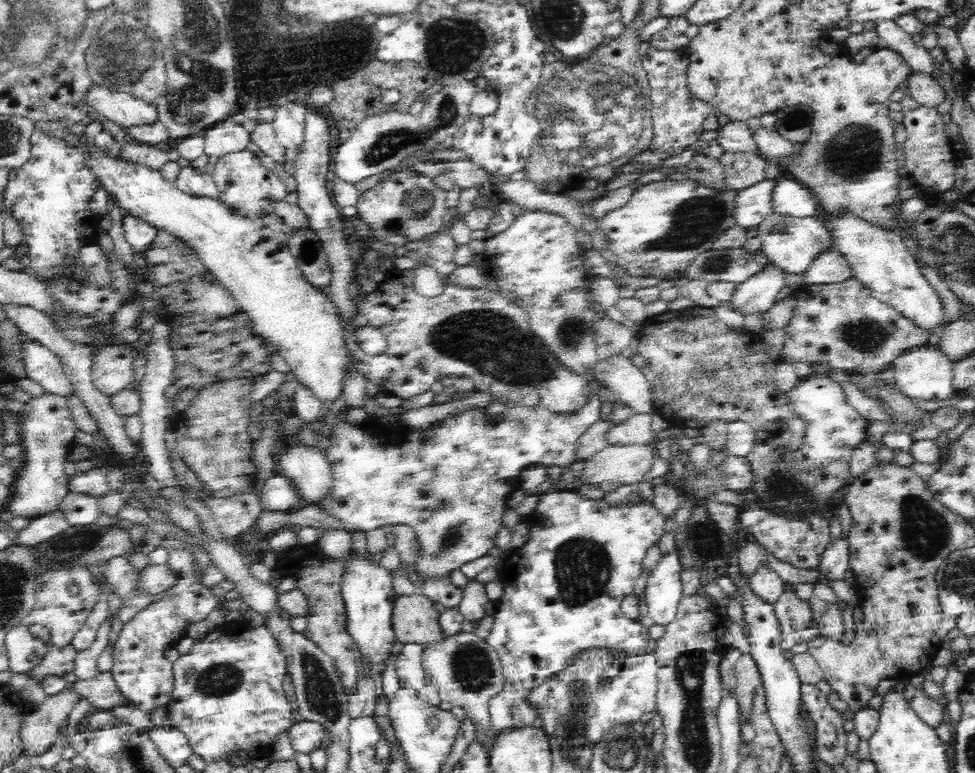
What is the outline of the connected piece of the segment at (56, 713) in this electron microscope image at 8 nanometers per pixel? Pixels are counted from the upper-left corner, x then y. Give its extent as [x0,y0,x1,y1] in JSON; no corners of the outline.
[20,683,81,755]

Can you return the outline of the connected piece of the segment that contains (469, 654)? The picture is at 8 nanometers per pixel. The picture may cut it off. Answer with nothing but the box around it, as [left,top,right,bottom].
[422,632,503,746]

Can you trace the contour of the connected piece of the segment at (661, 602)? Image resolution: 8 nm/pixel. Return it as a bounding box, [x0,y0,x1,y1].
[645,553,682,628]

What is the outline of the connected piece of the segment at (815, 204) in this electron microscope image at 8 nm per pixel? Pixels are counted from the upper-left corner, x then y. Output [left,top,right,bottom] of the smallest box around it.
[772,177,819,217]

